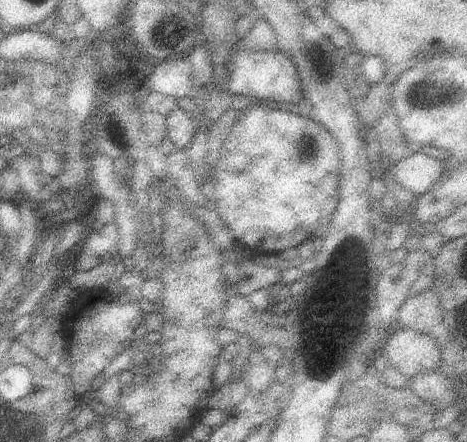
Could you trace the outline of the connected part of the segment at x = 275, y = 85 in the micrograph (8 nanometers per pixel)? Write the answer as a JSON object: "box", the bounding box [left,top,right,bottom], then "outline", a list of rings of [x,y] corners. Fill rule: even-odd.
{"box":[226,40,307,105],"outline":[[[239,40],[238,47],[232,53],[226,69],[228,69],[228,75],[230,75],[229,91],[233,95],[248,95],[250,101],[267,100],[268,102],[295,105],[307,101],[303,95],[298,67],[282,51],[278,51],[276,54],[270,51],[246,51],[246,47]]]}

